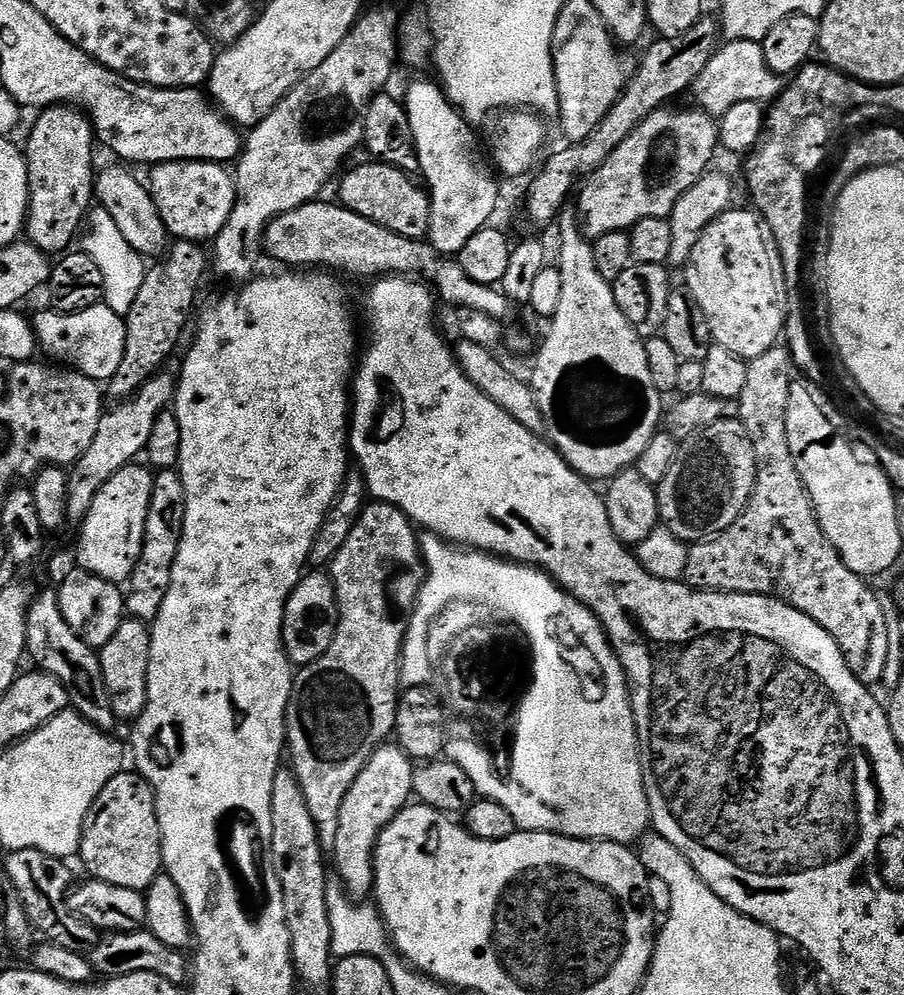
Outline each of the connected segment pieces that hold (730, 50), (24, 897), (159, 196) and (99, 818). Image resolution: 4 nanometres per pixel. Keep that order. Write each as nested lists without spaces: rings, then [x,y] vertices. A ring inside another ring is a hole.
[[[742,39],[728,40],[717,49],[706,68],[693,81],[690,95],[701,111],[718,118],[737,102],[758,101],[762,104],[773,101],[783,89],[783,77],[777,76],[766,66],[763,45],[759,41]]]
[[[14,850],[5,855],[4,872],[12,883],[15,899],[20,901],[26,910],[28,922],[45,941],[51,941],[60,947],[69,948],[72,952],[80,952],[85,946],[92,946],[98,940],[98,930],[87,924],[80,916],[75,916],[68,909],[67,903],[60,902],[56,908],[56,896],[67,897],[73,883],[72,872],[65,861],[58,856],[51,856],[42,850]]]
[[[183,160],[158,164],[146,176],[148,193],[154,198],[156,212],[162,218],[164,231],[177,241],[215,241],[226,226],[230,210],[236,201],[236,182],[233,173],[223,164],[210,164],[207,160]]]
[[[122,770],[102,786],[84,819],[78,860],[84,863],[91,879],[126,886],[135,892],[144,892],[162,872],[156,799],[139,772]]]

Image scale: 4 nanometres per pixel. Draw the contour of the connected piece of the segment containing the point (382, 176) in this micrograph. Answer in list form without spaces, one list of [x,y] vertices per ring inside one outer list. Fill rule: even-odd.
[[[379,162],[367,163],[350,169],[348,173],[345,171],[339,177],[339,203],[354,214],[362,214],[362,218],[370,218],[370,222],[378,222],[378,226],[386,226],[386,230],[394,230],[394,234],[402,234],[411,240],[425,239],[432,213],[429,193],[425,189],[423,192],[412,181],[415,179],[400,168]]]

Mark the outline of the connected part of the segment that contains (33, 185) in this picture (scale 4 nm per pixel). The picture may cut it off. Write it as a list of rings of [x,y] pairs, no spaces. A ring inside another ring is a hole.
[[[54,104],[37,116],[40,117],[33,122],[32,133],[28,136],[28,148],[23,149],[28,162],[28,210],[24,232],[27,243],[38,250],[60,254],[73,247],[72,239],[75,236],[77,239],[94,200],[94,129],[91,119],[72,104]]]

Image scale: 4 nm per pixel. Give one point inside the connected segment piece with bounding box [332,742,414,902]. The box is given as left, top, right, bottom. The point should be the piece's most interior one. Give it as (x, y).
(383, 788)

